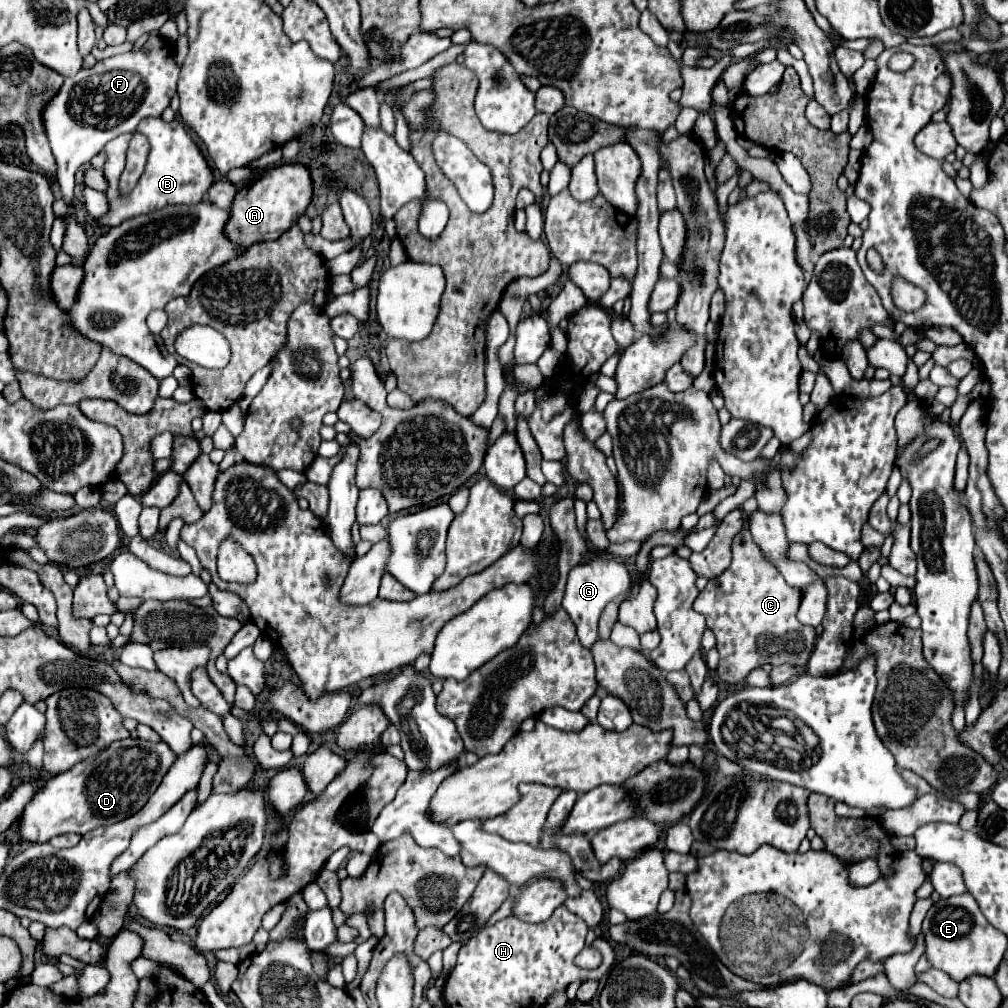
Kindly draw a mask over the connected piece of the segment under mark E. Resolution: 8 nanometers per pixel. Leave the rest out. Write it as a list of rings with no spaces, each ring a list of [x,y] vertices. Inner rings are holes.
[[[957,895],[933,903],[923,921],[923,935],[925,957],[931,967],[945,971],[957,983],[971,975],[993,977],[1007,951],[1007,937],[1003,937],[1003,933],[999,933],[983,917],[977,901],[971,895]]]

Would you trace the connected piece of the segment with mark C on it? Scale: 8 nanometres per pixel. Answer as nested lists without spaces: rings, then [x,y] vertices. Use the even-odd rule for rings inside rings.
[[[747,527],[739,535],[735,535],[731,551],[733,551],[733,561],[731,561],[729,569],[723,575],[707,581],[707,587],[699,593],[699,597],[693,603],[693,609],[705,615],[707,627],[717,637],[717,651],[721,655],[717,675],[727,683],[741,683],[747,673],[751,673],[755,667],[763,667],[765,663],[769,663],[769,665],[785,665],[787,663],[791,667],[799,667],[801,675],[807,673],[807,661],[815,647],[815,629],[801,625],[795,617],[797,609],[799,609],[799,601],[801,601],[799,591],[789,587],[783,581],[781,573],[765,561],[763,553],[755,545]]]

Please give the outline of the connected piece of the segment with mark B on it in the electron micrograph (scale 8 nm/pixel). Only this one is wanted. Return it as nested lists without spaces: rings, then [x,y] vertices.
[[[161,117],[145,119],[145,121],[141,121],[137,133],[147,137],[147,141],[151,145],[151,151],[149,151],[149,157],[147,157],[145,171],[139,177],[139,181],[137,181],[137,185],[135,185],[135,189],[131,191],[129,197],[119,197],[117,183],[119,183],[119,175],[125,169],[125,155],[127,155],[129,141],[131,141],[133,135],[121,135],[115,141],[109,141],[105,145],[107,161],[103,165],[103,175],[105,175],[107,185],[109,185],[105,195],[107,195],[107,201],[109,201],[111,209],[103,217],[95,219],[95,223],[99,227],[109,227],[111,229],[115,225],[121,225],[121,221],[127,221],[135,215],[151,213],[151,211],[167,207],[167,205],[195,205],[195,203],[203,201],[207,189],[213,183],[211,167],[207,165],[205,157],[201,155],[199,147],[189,137],[189,133],[187,133],[187,129],[181,121],[175,119],[171,123],[165,123]]]

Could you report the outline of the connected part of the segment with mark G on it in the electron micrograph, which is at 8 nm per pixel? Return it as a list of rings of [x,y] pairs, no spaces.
[[[597,557],[589,563],[579,563],[575,569],[571,569],[567,577],[567,587],[565,587],[565,597],[563,597],[563,609],[569,613],[571,621],[577,627],[577,637],[583,647],[591,649],[591,645],[597,641],[597,621],[599,615],[603,613],[605,605],[625,593],[629,587],[629,571],[625,563],[617,559],[607,559],[607,557]]]

